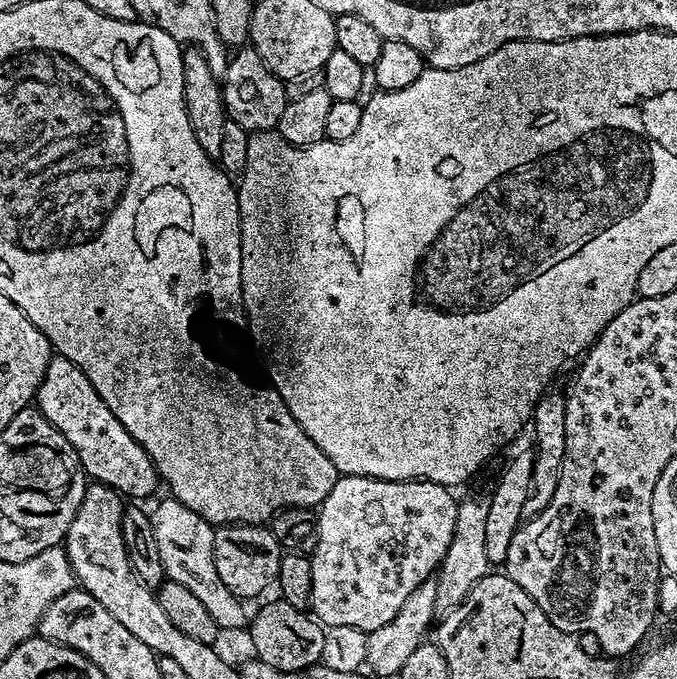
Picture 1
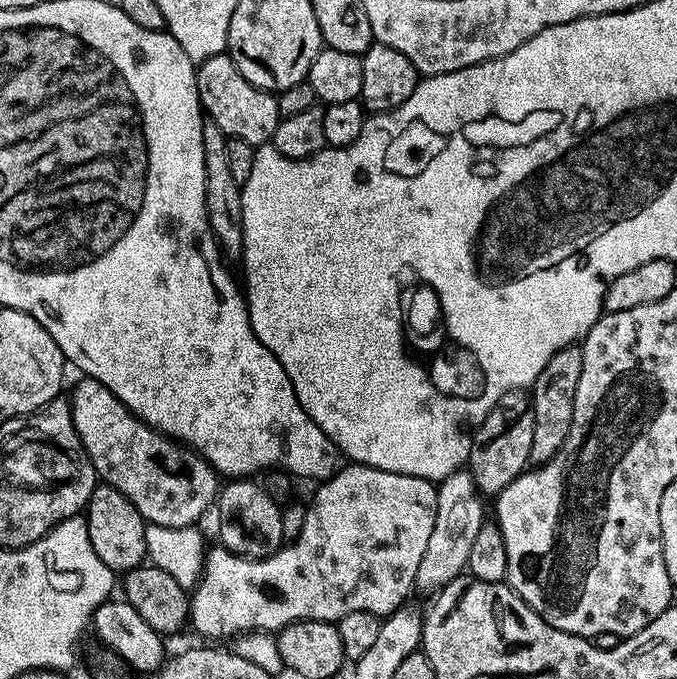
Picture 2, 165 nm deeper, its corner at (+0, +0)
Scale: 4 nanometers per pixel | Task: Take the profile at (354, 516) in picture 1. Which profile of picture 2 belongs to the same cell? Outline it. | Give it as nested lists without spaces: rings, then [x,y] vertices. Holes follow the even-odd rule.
[[[349,463],[341,467],[340,473],[323,481],[320,488],[312,496],[312,502],[305,510],[305,522],[301,533],[295,541],[285,543],[261,560],[249,560],[247,556],[236,556],[227,552],[222,546],[209,547],[204,557],[204,571],[200,573],[200,583],[196,585],[190,596],[190,624],[196,627],[200,636],[205,636],[208,642],[224,642],[228,635],[244,634],[247,632],[279,633],[281,628],[291,624],[293,620],[327,620],[339,622],[346,614],[354,614],[354,610],[366,610],[370,614],[387,618],[398,609],[405,607],[407,598],[416,588],[418,566],[422,562],[422,554],[426,554],[426,546],[430,543],[430,533],[434,531],[434,514],[436,513],[437,485],[430,480],[423,480],[417,476],[407,476],[397,472],[387,472],[371,468],[365,464]]]

